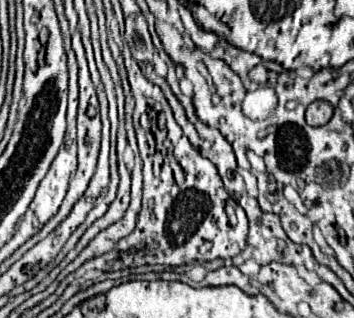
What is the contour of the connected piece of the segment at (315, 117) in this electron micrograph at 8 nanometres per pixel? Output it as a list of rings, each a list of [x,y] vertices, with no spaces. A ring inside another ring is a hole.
[[[324,100],[312,102],[306,110],[306,122],[310,126],[324,126],[332,118],[332,106]]]

